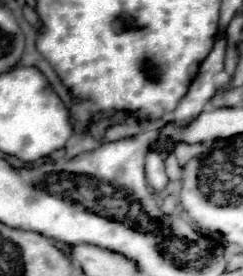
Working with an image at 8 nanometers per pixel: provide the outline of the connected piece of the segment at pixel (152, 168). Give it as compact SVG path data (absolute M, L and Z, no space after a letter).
M151 152L149 156L147 156L147 166L145 166L145 170L147 170L147 182L155 188L155 190L163 190L165 186L167 186L167 174L165 174L165 166L163 166L163 162L161 162L161 158L155 154L155 152Z

